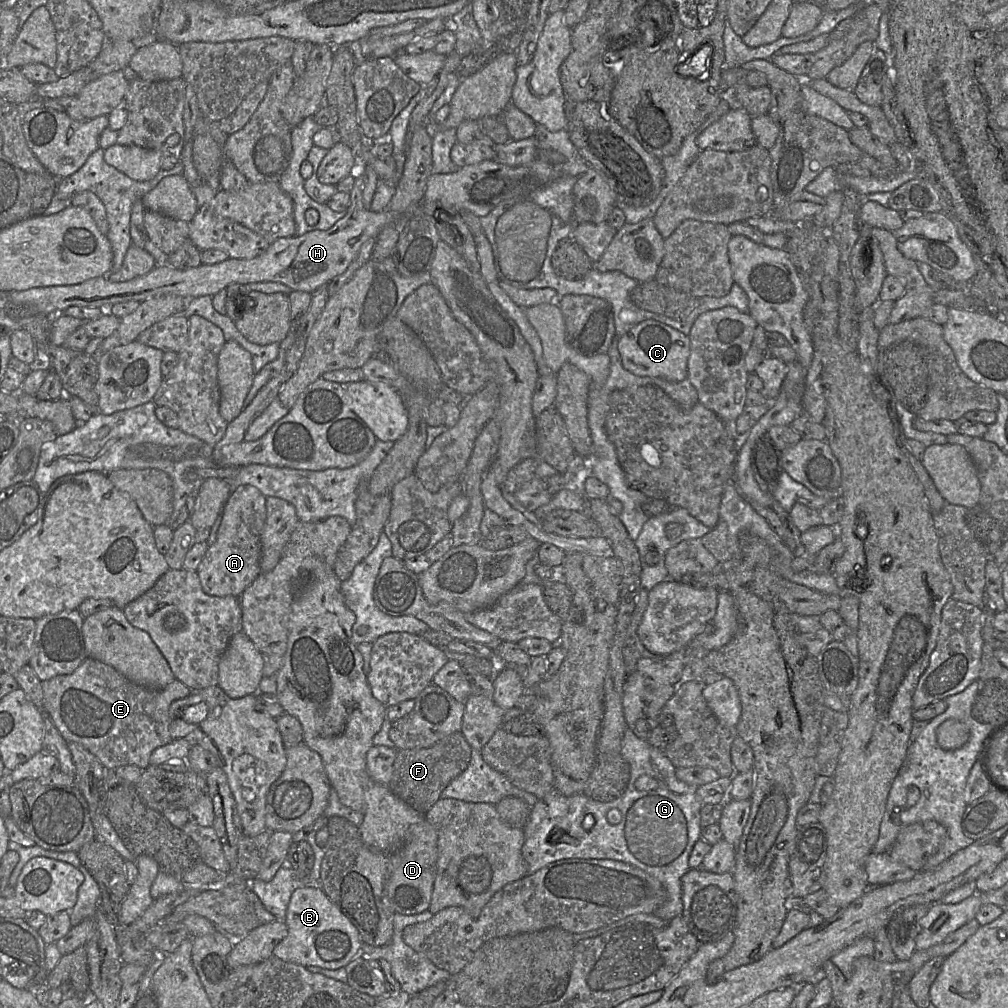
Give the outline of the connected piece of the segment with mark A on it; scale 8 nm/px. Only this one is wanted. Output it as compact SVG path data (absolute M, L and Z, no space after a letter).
M245 484L230 493L221 511L217 536L197 567L203 591L212 596L239 597L261 573L261 534L266 521L266 496L253 485Z

